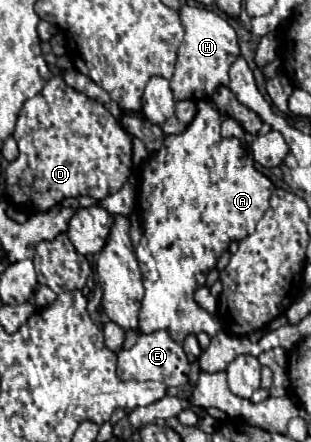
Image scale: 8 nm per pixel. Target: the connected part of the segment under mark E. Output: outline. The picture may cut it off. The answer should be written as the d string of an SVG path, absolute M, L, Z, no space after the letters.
M155 331L155 333L149 333L149 335L141 333L137 341L139 343L135 343L129 351L121 349L117 353L117 357L119 357L117 377L121 381L129 381L129 379L147 381L147 379L153 379L153 381L165 383L167 387L179 387L179 385L185 385L189 381L191 363L187 359L183 347L167 331Z

